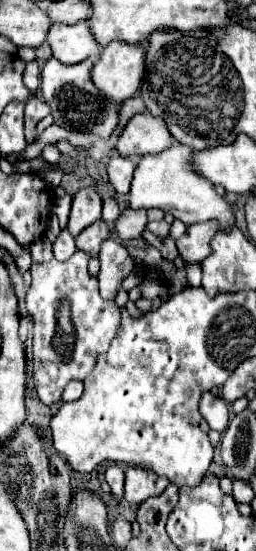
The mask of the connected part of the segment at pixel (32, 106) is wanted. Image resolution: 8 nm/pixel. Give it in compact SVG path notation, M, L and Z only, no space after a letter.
M31 94L25 102L25 134L31 140L35 124L49 114L49 106L43 102L39 94Z

